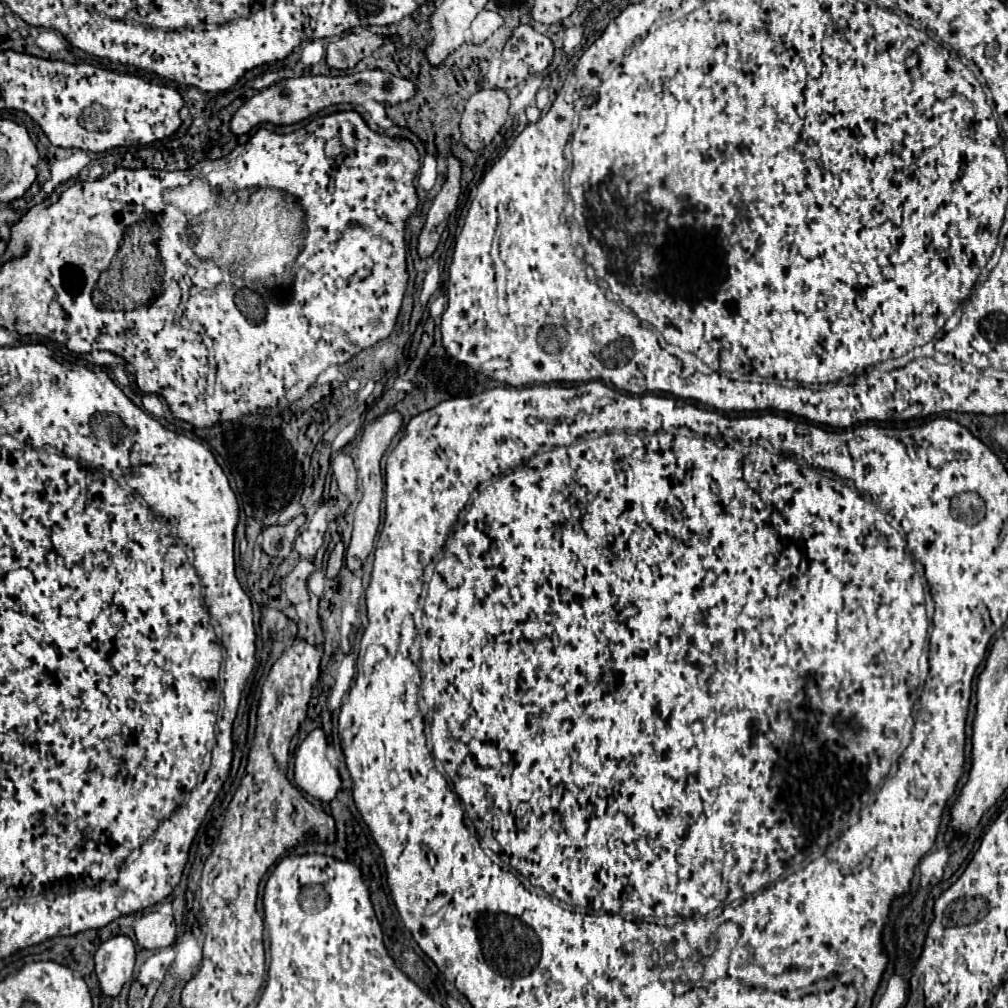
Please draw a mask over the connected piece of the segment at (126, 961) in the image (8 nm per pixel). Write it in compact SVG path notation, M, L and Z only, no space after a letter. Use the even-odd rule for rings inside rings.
M116 935L102 943L94 955L96 977L100 989L108 997L118 997L124 983L134 973L134 943L124 935Z

